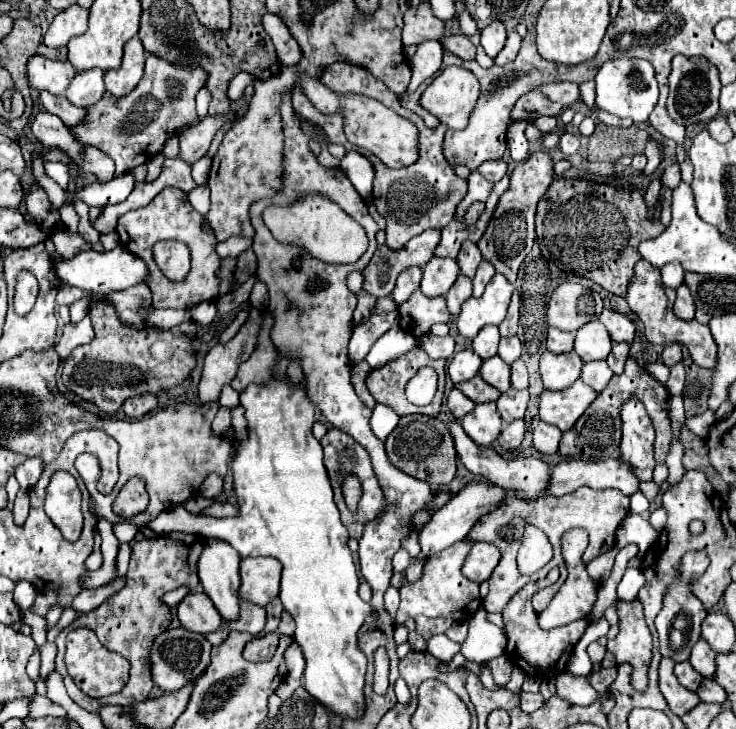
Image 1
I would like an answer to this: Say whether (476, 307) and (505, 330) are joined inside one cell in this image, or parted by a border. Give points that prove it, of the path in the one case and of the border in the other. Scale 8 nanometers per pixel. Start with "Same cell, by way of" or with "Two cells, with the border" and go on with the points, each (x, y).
Two cells, with the border (498, 325), (500, 325), (504, 321), (504, 318), (506, 317), (508, 306), (511, 302), (511, 297), (513, 295), (513, 291), (515, 288)

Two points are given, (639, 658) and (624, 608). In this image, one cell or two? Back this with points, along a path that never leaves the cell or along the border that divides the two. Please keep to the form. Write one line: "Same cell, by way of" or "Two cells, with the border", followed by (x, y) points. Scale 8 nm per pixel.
Same cell, by way of (634, 652)

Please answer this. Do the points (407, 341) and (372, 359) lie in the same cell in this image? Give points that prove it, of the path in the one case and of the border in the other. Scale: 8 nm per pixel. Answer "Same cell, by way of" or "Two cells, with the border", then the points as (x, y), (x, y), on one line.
Same cell, by way of (389, 346)

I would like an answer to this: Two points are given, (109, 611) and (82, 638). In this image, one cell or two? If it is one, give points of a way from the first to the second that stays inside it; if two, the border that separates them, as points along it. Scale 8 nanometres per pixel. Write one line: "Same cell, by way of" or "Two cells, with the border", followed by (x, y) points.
Two cells, with the border (130, 668), (128, 659), (123, 659), (121, 654), (108, 650), (98, 640), (96, 633), (92, 632), (88, 627), (79, 627), (68, 634), (64, 658)

